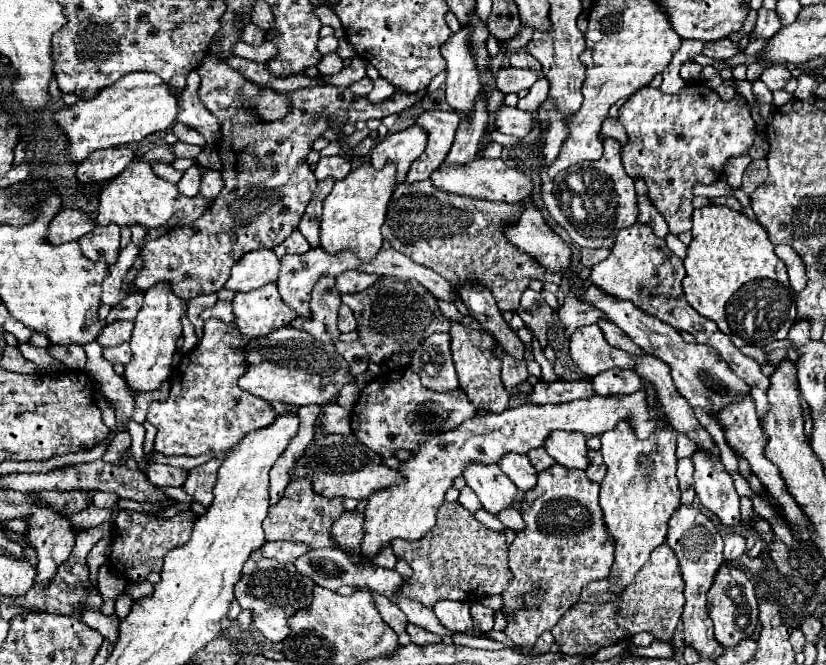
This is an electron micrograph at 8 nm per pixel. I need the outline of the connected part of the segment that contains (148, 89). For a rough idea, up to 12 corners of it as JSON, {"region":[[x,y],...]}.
{"region":[[133,72],[55,120],[77,162],[171,128],[181,94]]}

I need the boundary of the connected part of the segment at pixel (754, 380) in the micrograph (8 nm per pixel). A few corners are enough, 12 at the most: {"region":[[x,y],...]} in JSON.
{"region":[[637,222],[589,284],[713,346],[765,416],[753,358],[683,296],[683,260]]}

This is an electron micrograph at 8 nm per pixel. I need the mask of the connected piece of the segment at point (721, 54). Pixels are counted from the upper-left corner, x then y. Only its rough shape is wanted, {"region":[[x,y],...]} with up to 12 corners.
{"region":[[729,38],[705,42],[705,56],[727,60],[739,52]]}

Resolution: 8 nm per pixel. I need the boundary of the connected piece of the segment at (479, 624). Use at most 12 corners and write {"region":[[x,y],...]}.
{"region":[[471,604],[473,626],[483,634],[493,628],[493,610]]}

